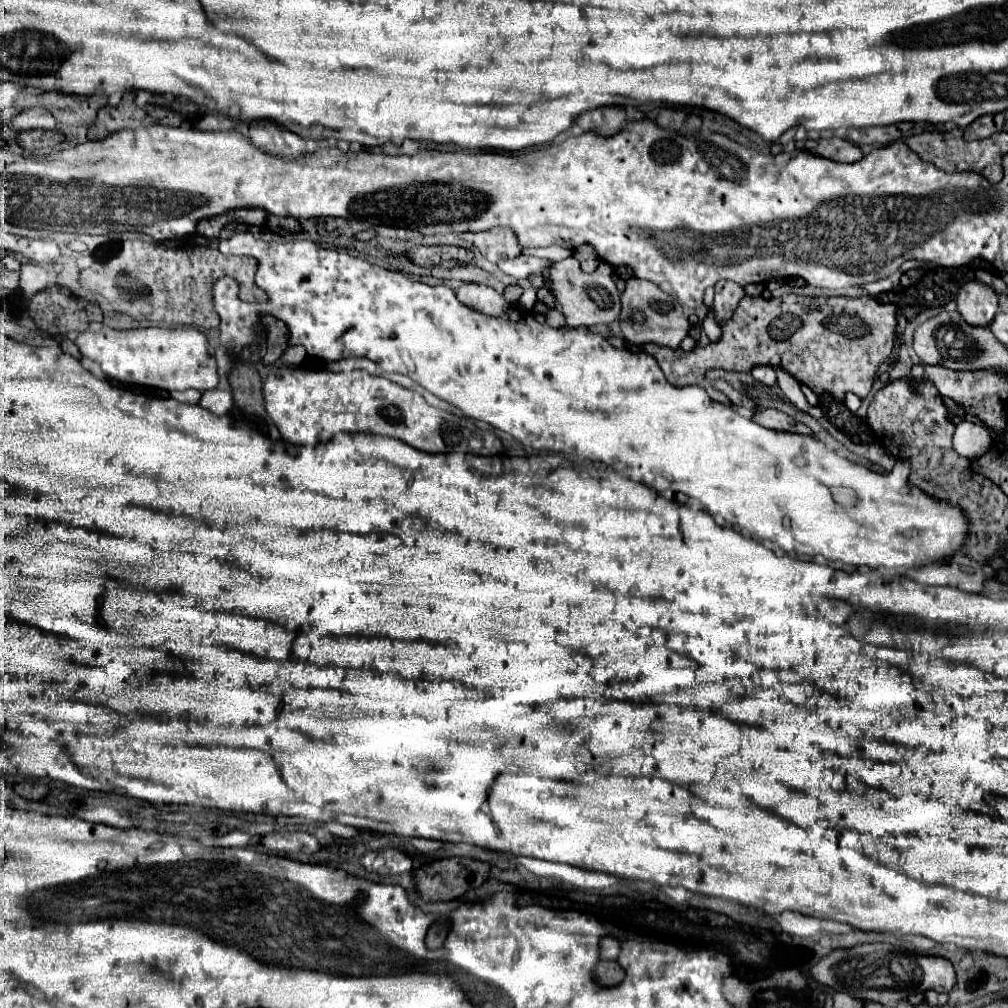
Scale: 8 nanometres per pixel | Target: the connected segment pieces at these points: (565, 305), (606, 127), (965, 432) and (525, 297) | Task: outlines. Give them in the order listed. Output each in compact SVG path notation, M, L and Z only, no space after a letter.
M569 256L561 262L555 262L545 272L545 282L549 290L553 292L557 304L561 306L561 312L565 316L565 322L569 328L581 328L581 326L593 326L593 324L611 324L619 312L619 292L611 278L613 266L607 262L601 262L593 272L583 272L577 258Z
M603 106L603 108L577 116L575 122L583 130L595 130L603 136L611 136L617 130L621 130L621 126L625 122L625 108L623 106Z
M963 420L961 424L957 424L955 436L953 436L953 448L957 448L961 456L971 460L979 458L990 450L992 445L993 439L983 426L977 426L969 420Z
M531 287L524 290L518 301L518 304L522 310L530 313L537 301L537 290Z

